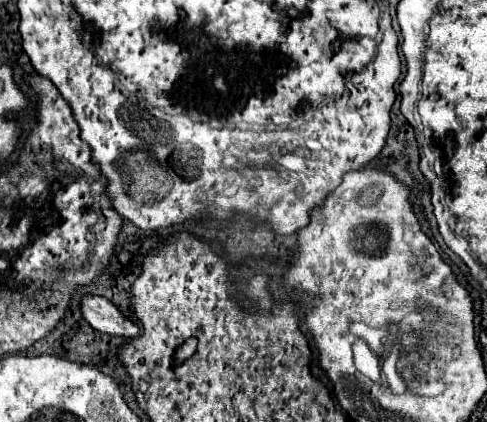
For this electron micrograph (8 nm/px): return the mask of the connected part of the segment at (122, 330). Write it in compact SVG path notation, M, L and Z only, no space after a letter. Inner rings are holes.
M84 295L80 299L82 317L100 333L108 335L122 335L122 337L136 337L138 327L124 319L124 315L102 295Z

